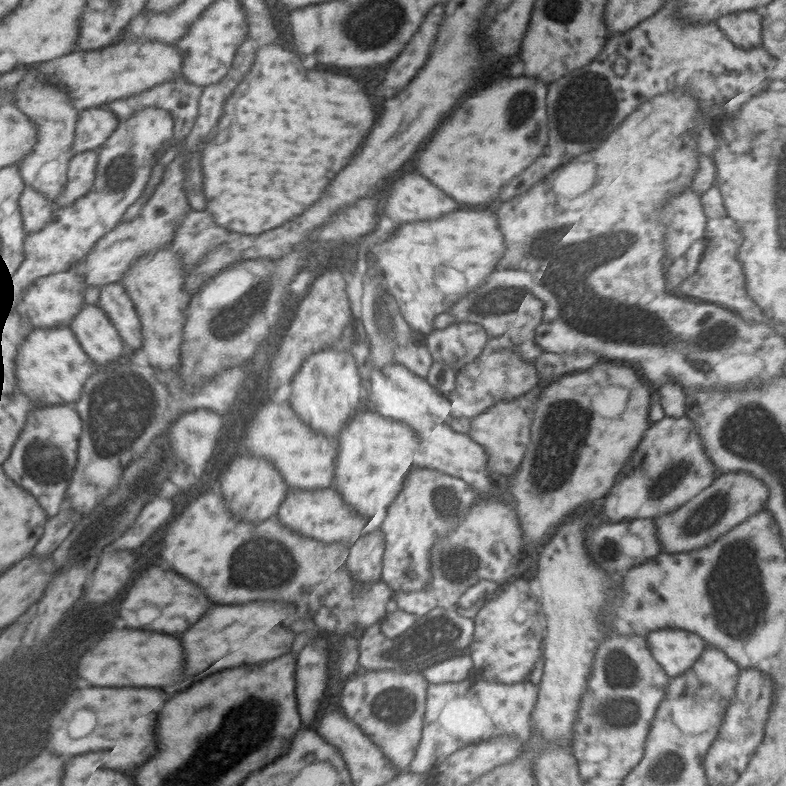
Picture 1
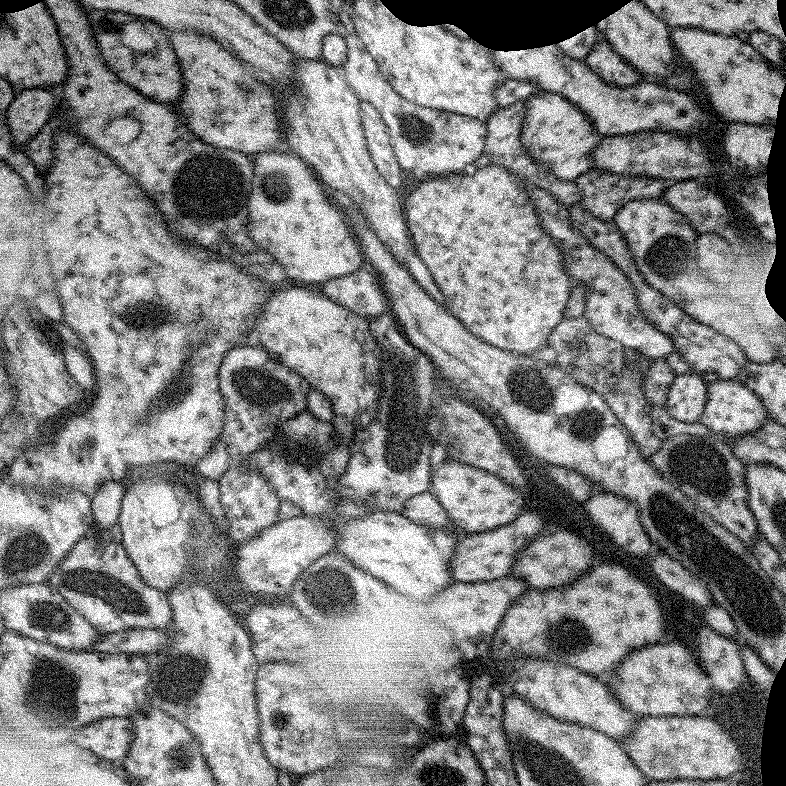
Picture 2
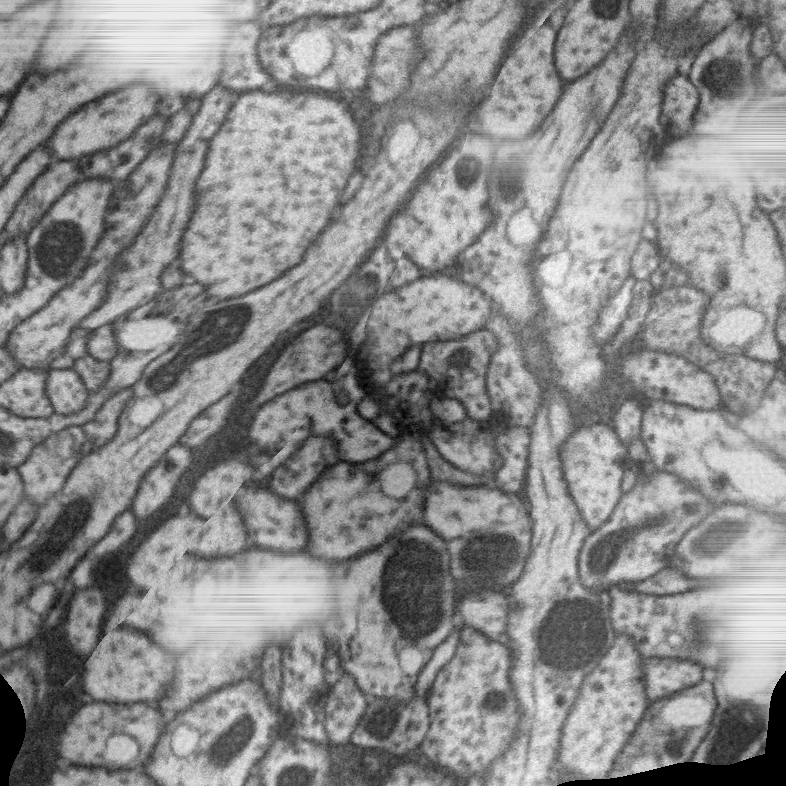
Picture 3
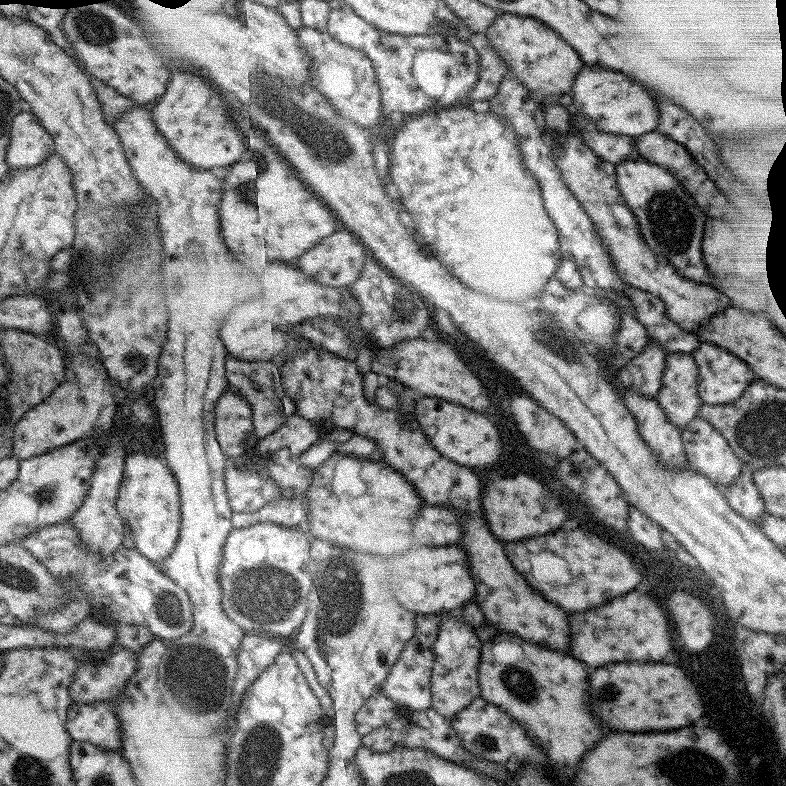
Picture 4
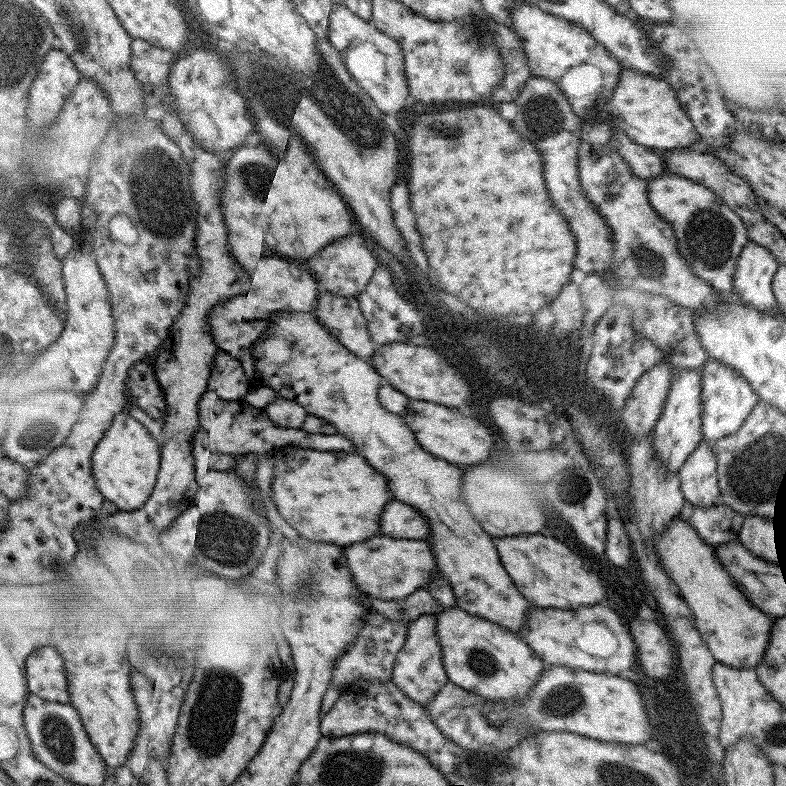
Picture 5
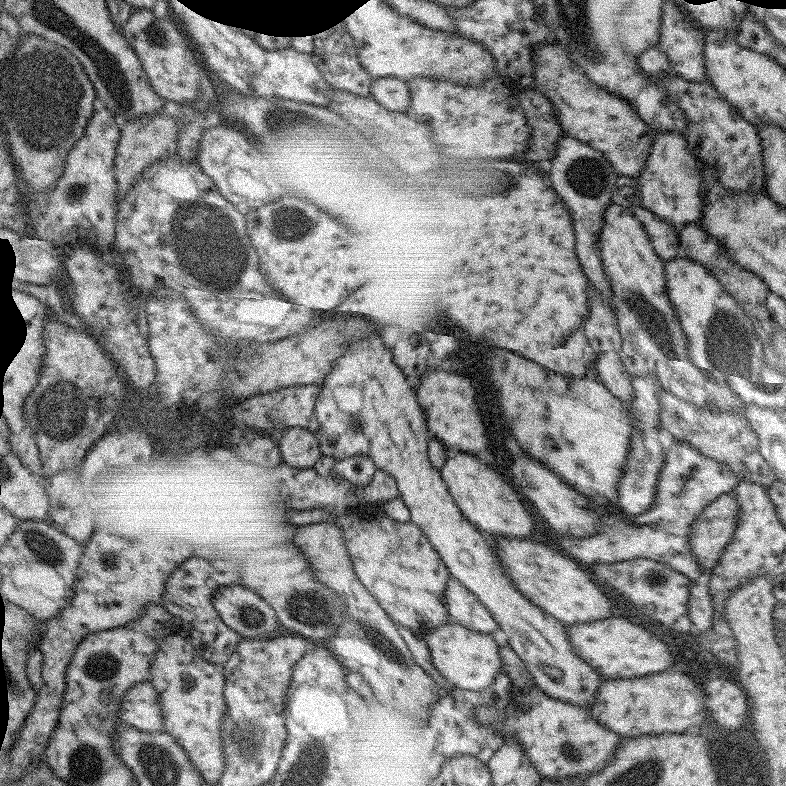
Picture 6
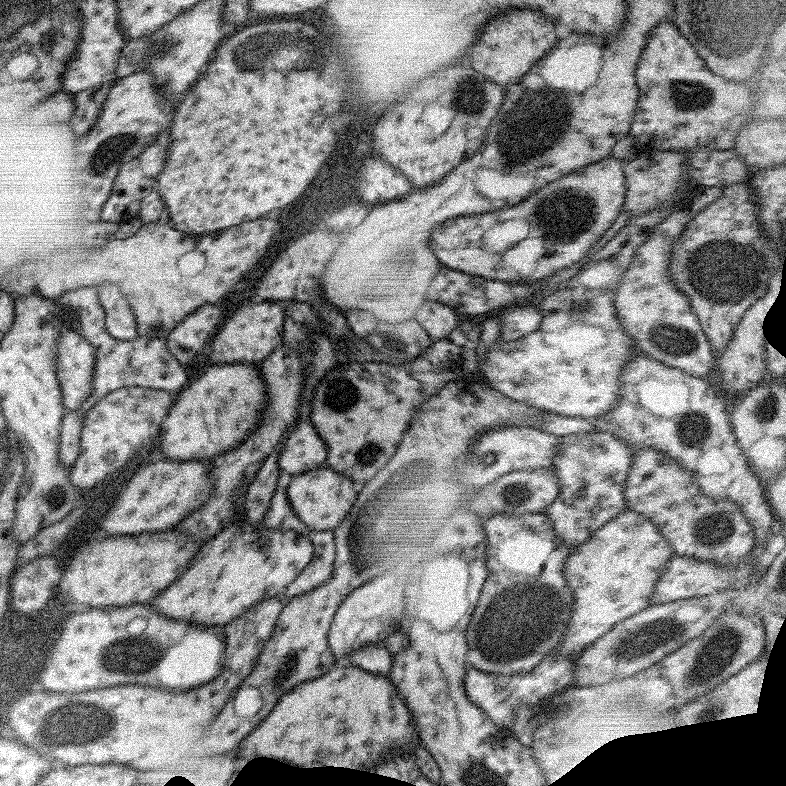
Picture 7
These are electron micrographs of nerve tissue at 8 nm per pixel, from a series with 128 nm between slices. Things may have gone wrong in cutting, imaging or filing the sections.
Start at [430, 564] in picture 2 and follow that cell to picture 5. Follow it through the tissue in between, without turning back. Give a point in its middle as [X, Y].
[331, 496]

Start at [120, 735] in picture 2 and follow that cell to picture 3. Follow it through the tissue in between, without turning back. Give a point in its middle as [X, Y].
[664, 675]

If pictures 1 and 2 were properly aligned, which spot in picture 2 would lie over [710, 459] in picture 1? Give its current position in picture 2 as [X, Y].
[67, 577]

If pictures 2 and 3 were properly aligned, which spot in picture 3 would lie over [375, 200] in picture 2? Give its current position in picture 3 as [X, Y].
[387, 133]

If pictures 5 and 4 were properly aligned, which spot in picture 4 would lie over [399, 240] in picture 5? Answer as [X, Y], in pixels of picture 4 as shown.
[377, 232]

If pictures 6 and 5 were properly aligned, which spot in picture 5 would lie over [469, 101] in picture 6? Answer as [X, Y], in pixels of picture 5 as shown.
[428, 23]

